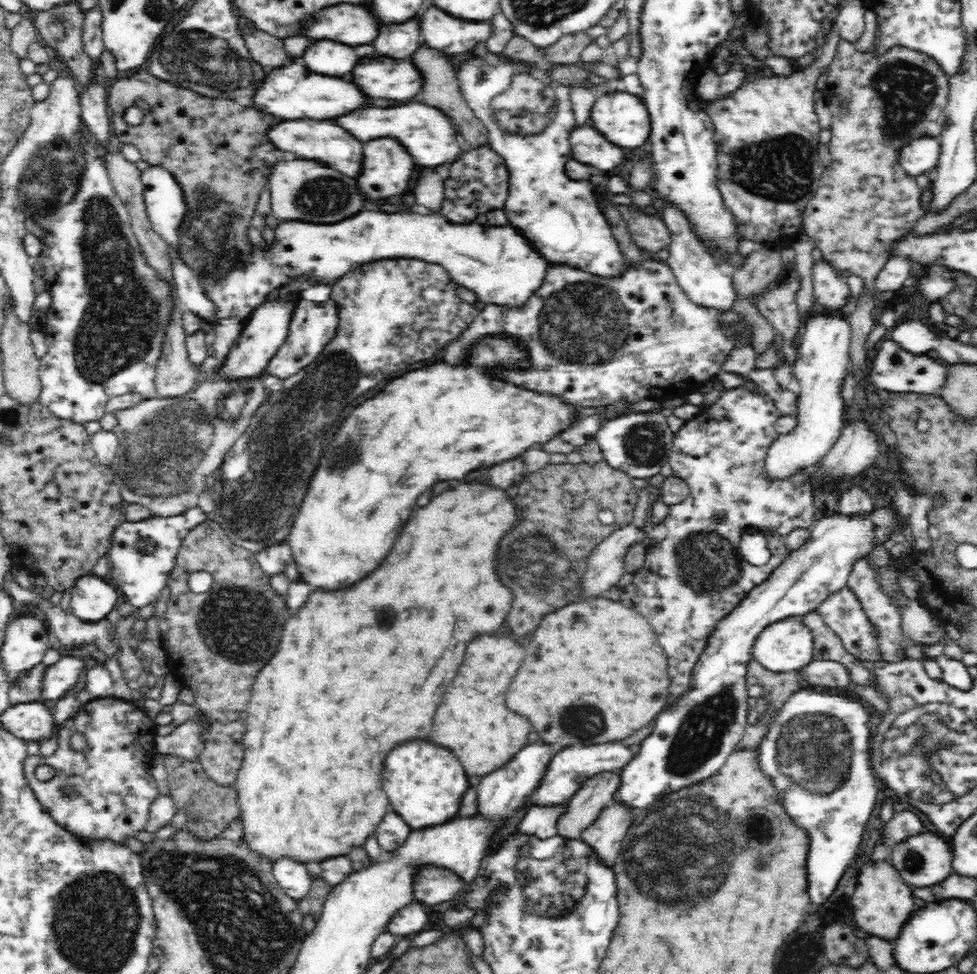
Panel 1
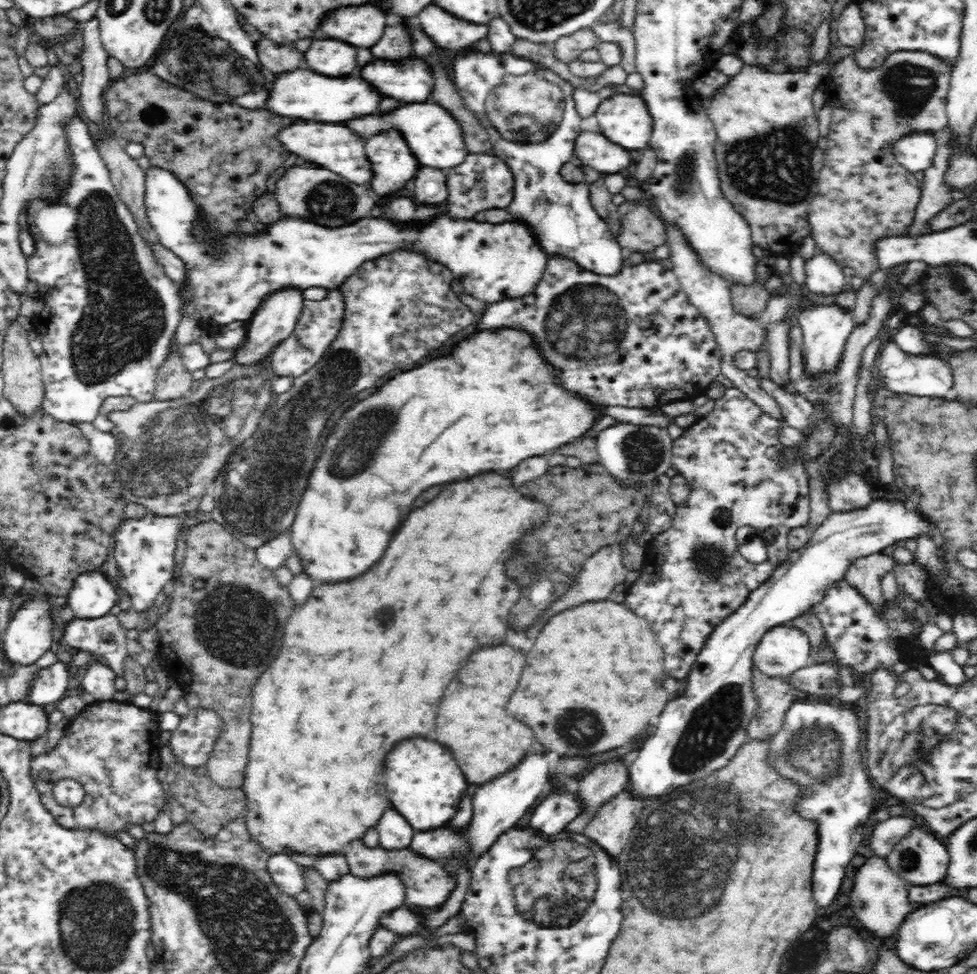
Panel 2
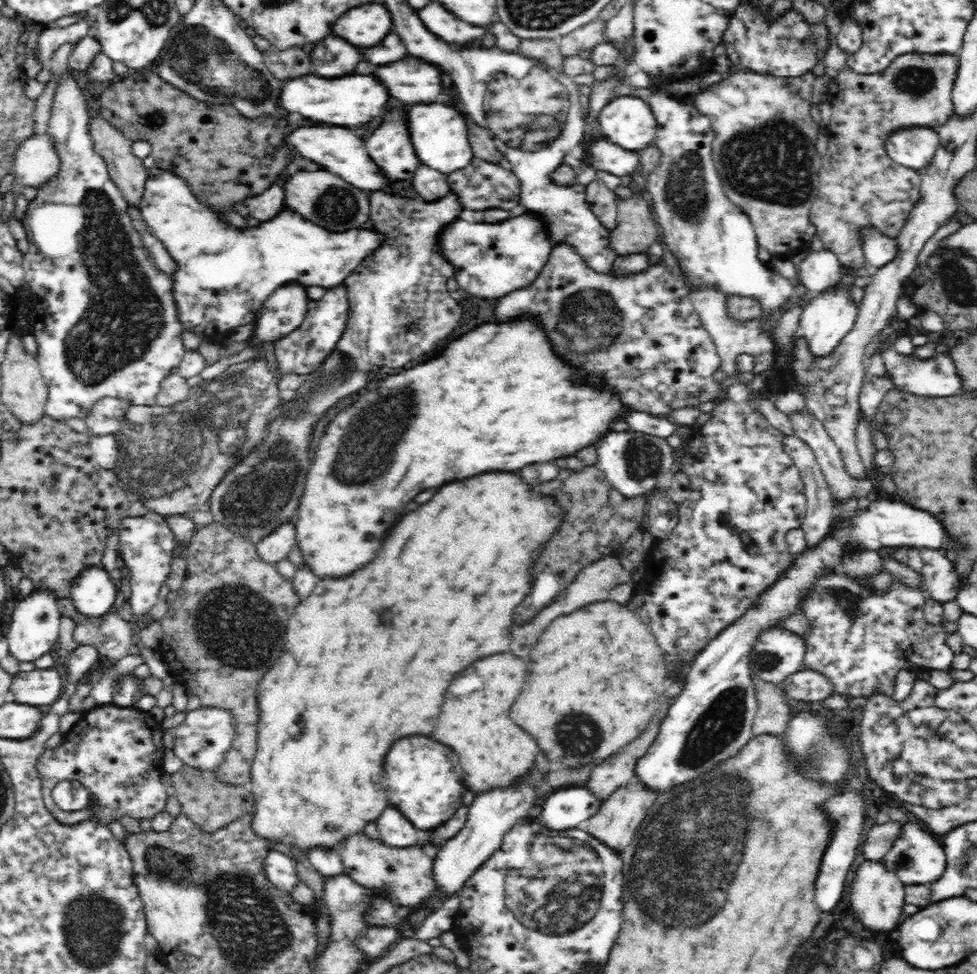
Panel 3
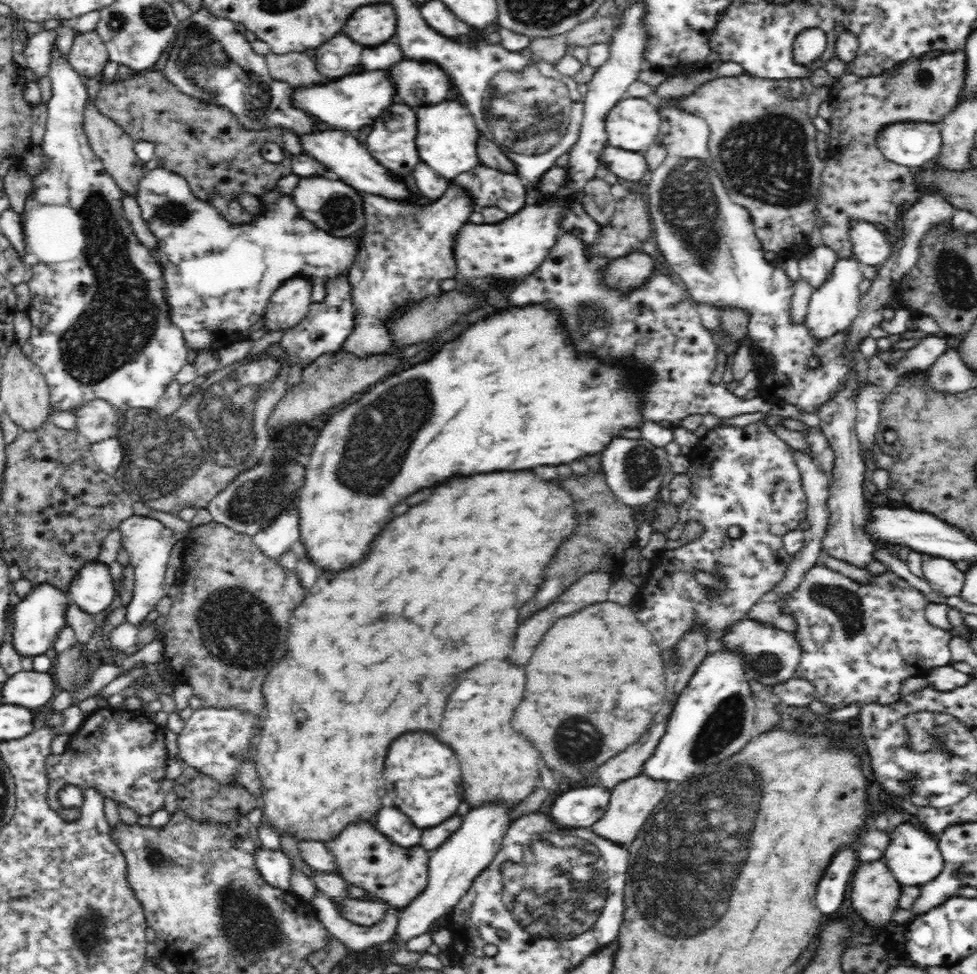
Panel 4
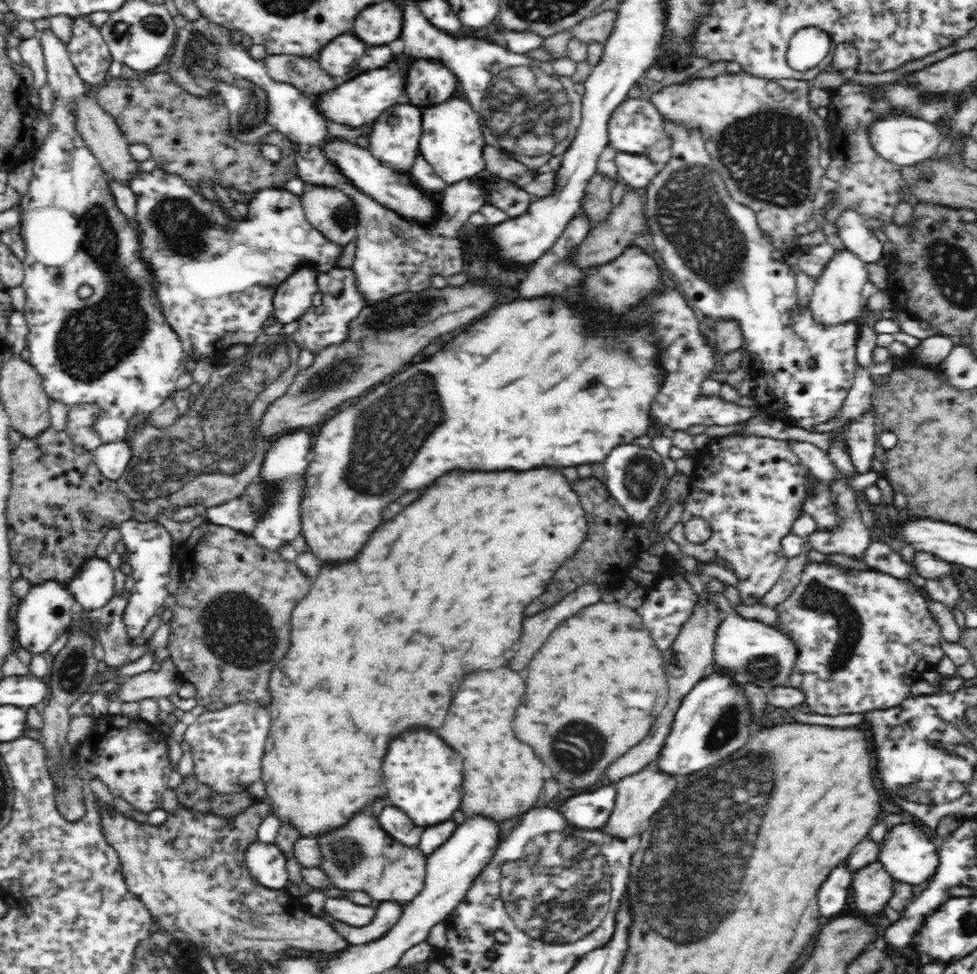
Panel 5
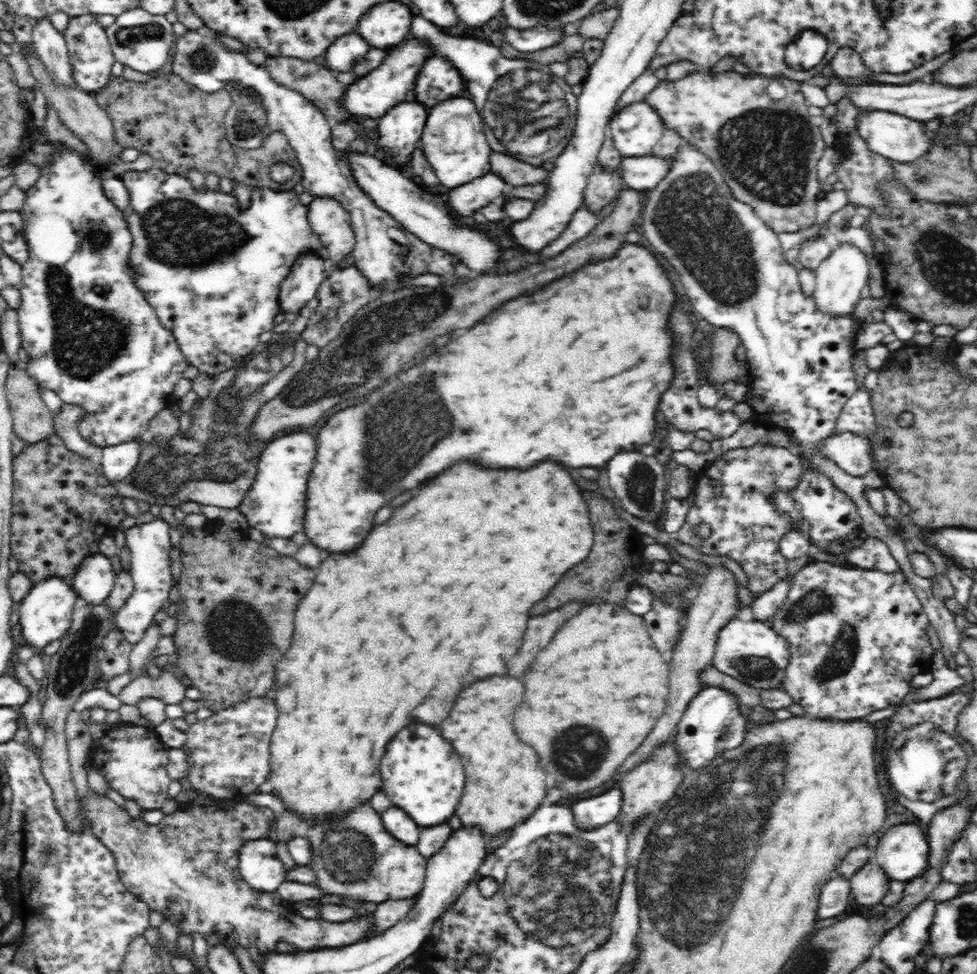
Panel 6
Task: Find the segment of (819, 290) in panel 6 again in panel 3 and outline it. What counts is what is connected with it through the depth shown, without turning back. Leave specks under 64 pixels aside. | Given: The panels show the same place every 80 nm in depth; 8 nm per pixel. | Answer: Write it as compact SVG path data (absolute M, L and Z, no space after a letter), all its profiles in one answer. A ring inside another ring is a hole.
M850 270L842 273L838 284L819 293L812 300L809 300L808 304L805 304L802 314L800 314L800 326L797 334L804 337L812 356L827 357L834 353L840 341L852 330L857 319L858 307L848 288L852 286L854 279L855 277L850 273Z

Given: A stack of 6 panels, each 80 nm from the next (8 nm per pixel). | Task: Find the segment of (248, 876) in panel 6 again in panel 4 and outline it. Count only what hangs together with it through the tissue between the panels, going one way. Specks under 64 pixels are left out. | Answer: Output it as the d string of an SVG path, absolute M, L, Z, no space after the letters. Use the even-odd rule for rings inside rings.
M260 848L257 850L257 865L263 879L276 888L290 890L292 872L291 860L284 851L278 849Z

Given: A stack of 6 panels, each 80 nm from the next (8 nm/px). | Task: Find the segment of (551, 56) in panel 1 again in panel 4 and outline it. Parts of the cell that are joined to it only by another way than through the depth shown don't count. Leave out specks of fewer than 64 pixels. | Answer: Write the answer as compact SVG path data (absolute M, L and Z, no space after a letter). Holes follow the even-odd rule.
M596 17L590 21L584 21L566 33L566 43L569 50L575 46L589 47L596 42L610 42L614 35L614 17Z

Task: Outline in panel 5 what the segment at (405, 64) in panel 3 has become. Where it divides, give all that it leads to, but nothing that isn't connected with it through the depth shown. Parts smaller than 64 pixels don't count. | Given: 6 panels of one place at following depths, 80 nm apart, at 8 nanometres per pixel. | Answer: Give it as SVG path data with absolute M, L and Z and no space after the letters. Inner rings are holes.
M416 60L408 72L406 102L436 106L458 90L458 79L438 60Z

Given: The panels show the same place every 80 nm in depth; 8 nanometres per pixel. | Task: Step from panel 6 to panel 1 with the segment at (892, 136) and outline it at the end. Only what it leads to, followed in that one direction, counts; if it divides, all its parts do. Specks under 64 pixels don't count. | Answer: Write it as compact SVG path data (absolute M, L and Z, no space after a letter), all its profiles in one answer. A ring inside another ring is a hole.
M916 138L899 152L899 162L906 174L916 178L931 175L939 162L941 145L938 138Z

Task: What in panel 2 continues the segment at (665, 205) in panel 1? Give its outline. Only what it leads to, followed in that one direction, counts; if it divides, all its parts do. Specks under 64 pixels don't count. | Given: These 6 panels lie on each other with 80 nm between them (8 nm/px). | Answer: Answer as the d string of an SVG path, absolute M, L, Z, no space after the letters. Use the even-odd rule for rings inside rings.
M665 222L667 232L667 246L670 248L670 256L667 263L674 271L674 274L680 281L680 286L684 289L686 296L690 303L692 303L698 310L702 311L702 314L708 323L710 323L711 330L714 331L715 338L718 341L720 349L722 349L722 368L721 373L734 383L734 387L747 394L747 397L753 399L764 411L768 411L772 417L783 420L782 411L780 411L780 405L776 402L776 399L772 398L766 391L764 391L755 378L750 377L746 371L741 371L740 368L734 363L734 356L740 352L740 350L749 350L750 352L760 352L762 346L764 346L764 338L766 338L767 329L771 324L784 319L784 314L788 310L797 310L800 313L802 310L802 304L808 304L812 302L817 305L831 305L834 303L838 294L816 294L810 292L806 296L802 296L800 300L796 300L796 296L785 296L780 294L778 296L770 298L767 307L763 312L756 316L756 319L739 315L733 309L731 301L731 286L727 280L724 280L721 276L714 274L709 268L706 268L700 257L694 253L694 249L690 248L688 241L684 239L684 234L679 231L679 228L671 222Z

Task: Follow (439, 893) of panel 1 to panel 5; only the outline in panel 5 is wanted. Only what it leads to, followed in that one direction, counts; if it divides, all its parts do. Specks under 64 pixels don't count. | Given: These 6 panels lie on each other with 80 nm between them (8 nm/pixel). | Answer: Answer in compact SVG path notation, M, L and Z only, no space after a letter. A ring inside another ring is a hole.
M360 812L345 825L315 839L322 852L319 869L340 890L362 890L372 900L404 905L424 888L427 856L417 846L401 845L384 834L374 816Z

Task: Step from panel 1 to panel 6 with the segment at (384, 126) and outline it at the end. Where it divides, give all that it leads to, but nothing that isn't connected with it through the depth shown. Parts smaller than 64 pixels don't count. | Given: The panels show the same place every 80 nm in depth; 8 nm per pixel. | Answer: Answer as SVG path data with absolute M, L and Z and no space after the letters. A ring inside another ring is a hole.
M452 98L452 100L440 102L434 108L430 108L430 116L428 116L428 122L425 123L422 139L420 140L420 146L422 146L420 149L426 154L425 157L432 166L434 173L436 173L440 184L448 188L472 182L474 178L481 178L491 173L488 154L492 152L492 148L486 141L486 134L484 134L482 128L483 118L480 116L479 111L475 104L470 102L468 98Z

